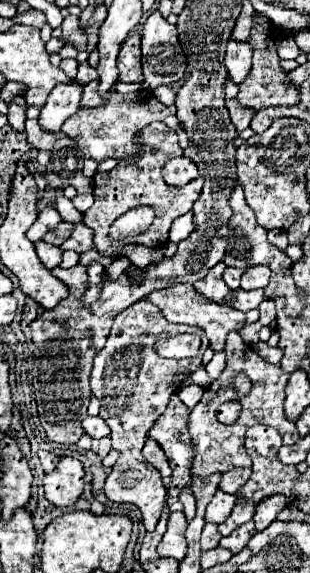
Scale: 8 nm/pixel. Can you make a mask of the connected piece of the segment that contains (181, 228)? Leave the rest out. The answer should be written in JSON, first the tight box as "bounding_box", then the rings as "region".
{"bounding_box":[169,211,193,243],"region":[[[189,211],[189,213],[185,213],[185,215],[181,215],[181,217],[177,217],[175,221],[173,221],[173,227],[171,227],[171,237],[169,237],[169,241],[173,241],[173,243],[179,243],[179,241],[183,241],[183,239],[187,239],[189,237],[189,233],[193,231],[193,211]]]}

